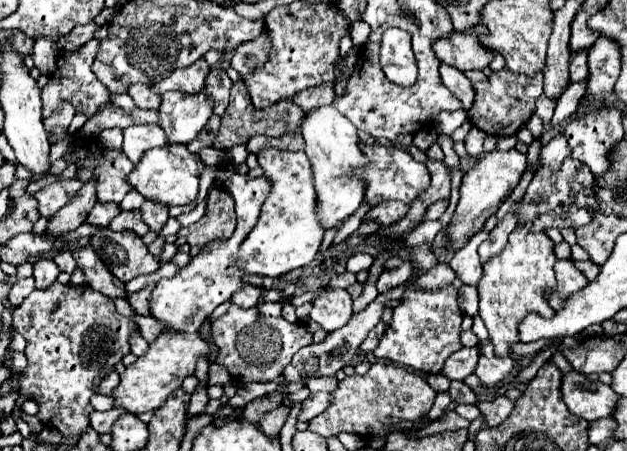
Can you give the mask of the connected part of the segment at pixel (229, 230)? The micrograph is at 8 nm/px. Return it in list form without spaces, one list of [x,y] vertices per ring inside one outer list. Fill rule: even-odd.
[[[212,187],[208,195],[206,215],[192,227],[182,227],[178,235],[184,235],[196,257],[212,241],[228,239],[236,229],[234,201],[222,187]]]

